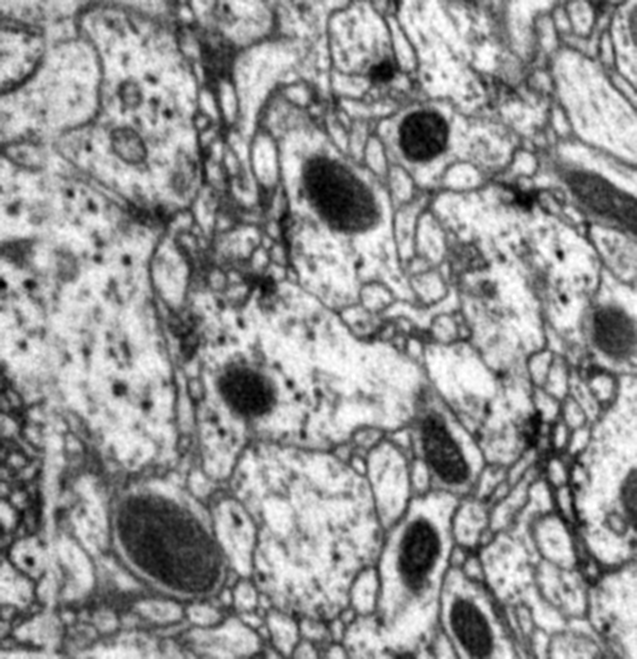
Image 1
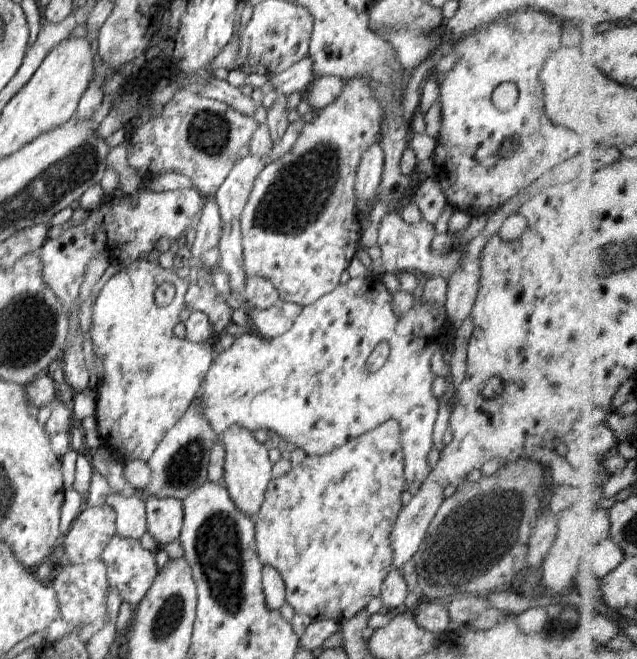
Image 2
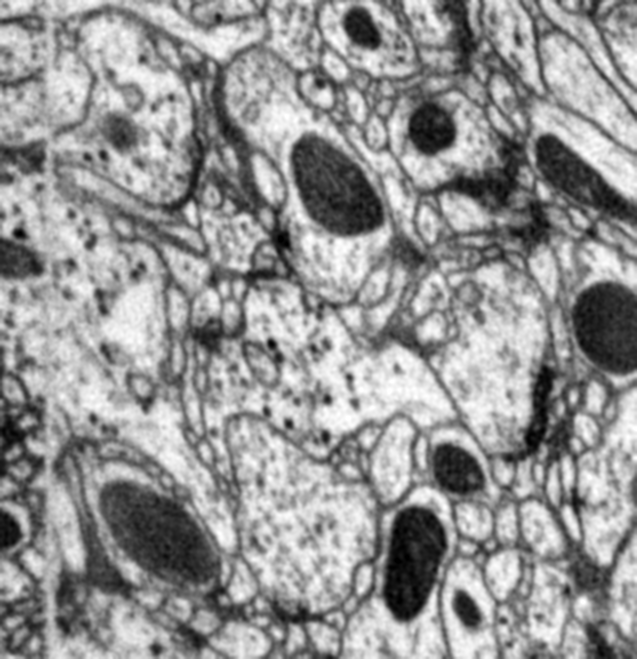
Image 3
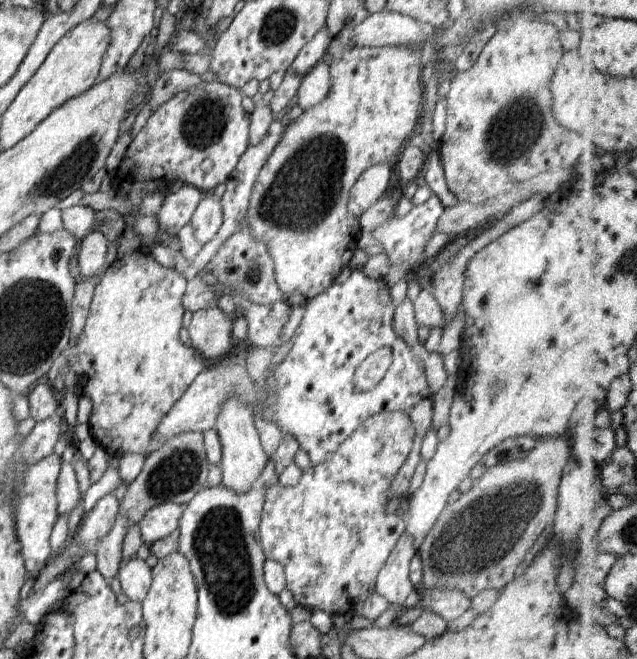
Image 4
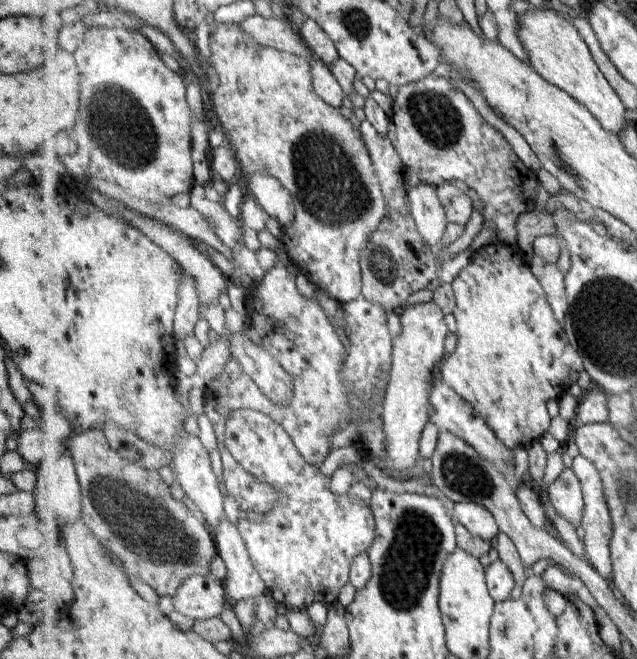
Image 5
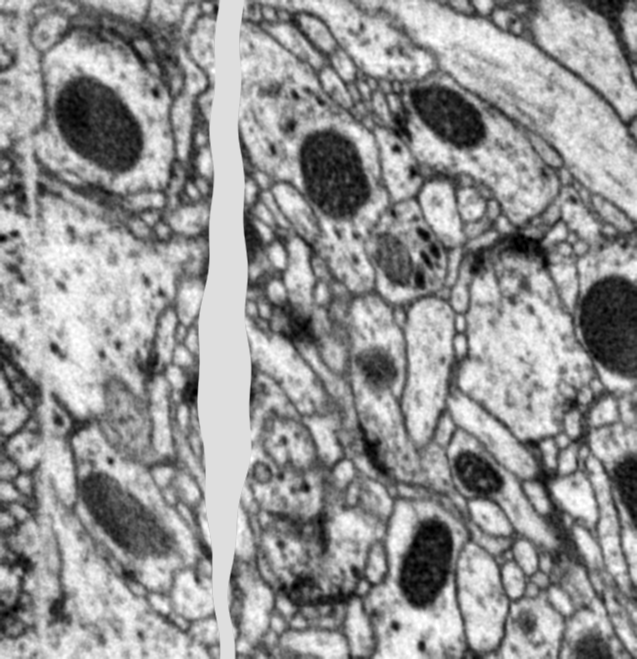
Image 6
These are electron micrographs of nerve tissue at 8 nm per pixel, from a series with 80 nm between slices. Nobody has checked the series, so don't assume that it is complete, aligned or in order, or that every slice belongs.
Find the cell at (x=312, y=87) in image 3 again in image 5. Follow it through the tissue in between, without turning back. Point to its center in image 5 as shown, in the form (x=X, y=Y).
(x=327, y=86)

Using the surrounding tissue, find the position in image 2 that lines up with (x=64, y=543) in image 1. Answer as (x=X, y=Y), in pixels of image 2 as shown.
(x=572, y=543)

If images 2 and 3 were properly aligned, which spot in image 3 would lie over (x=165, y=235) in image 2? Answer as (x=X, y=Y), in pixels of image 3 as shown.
(x=471, y=235)

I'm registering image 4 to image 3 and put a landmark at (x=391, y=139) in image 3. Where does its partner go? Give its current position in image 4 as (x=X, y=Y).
(x=245, y=139)

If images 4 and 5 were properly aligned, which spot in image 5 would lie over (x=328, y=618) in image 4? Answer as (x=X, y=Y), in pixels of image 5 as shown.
(x=308, y=618)

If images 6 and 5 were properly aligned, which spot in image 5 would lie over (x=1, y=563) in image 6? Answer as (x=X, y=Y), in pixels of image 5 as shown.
(x=8, y=563)

